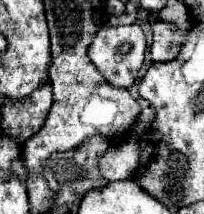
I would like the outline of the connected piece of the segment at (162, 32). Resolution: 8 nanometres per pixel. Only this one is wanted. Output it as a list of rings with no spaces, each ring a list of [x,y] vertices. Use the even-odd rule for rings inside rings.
[[[154,22],[152,24],[154,30],[154,42],[152,42],[152,60],[154,62],[168,62],[172,60],[180,46],[186,42],[186,34],[180,30],[174,30],[170,24],[164,22]]]

